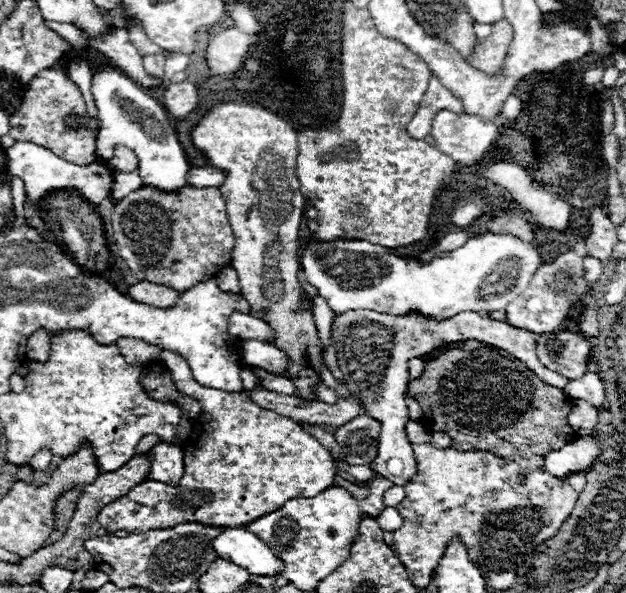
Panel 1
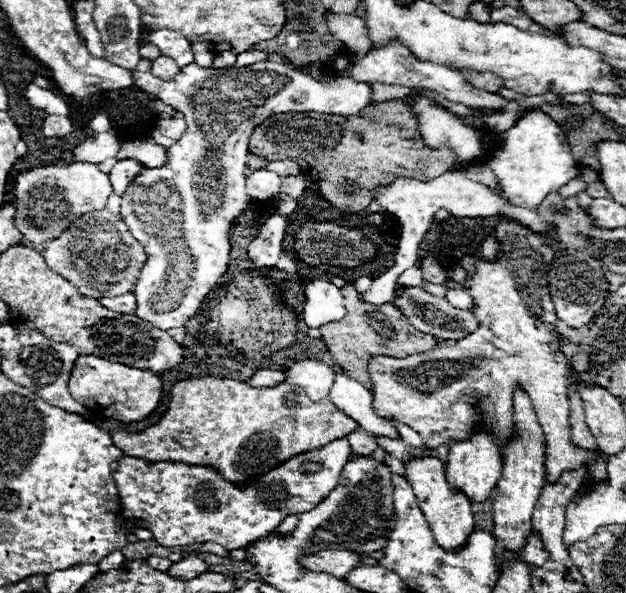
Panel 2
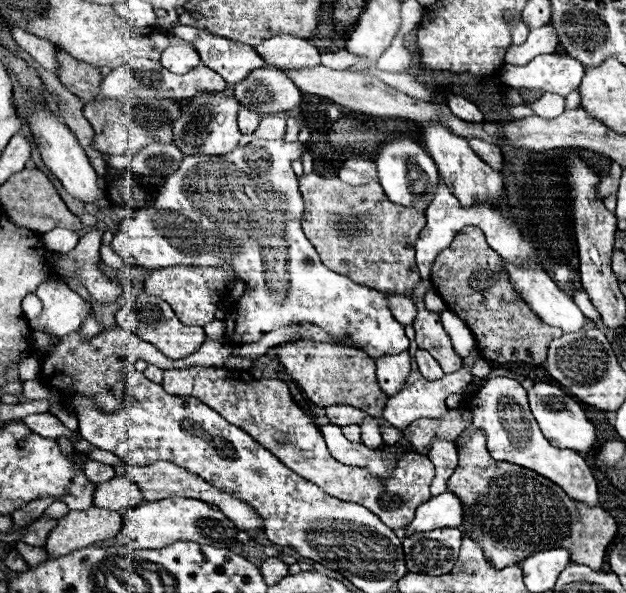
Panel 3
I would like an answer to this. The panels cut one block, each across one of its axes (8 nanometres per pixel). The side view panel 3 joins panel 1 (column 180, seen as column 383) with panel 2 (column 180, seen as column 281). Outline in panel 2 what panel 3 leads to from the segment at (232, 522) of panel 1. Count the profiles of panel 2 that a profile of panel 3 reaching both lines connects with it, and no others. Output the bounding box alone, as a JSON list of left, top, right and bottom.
[110,376,358,482]

